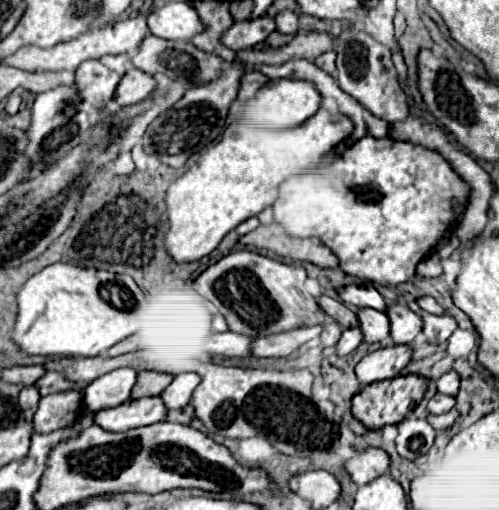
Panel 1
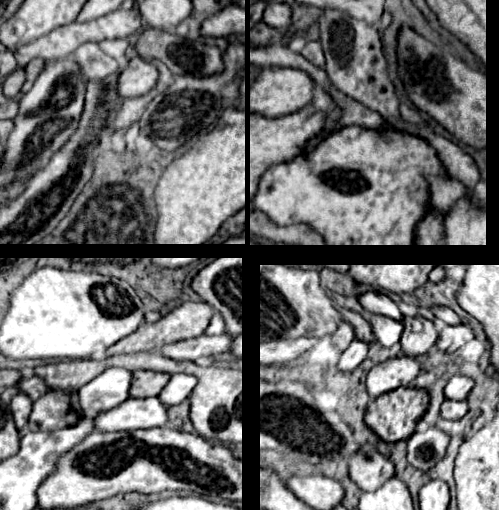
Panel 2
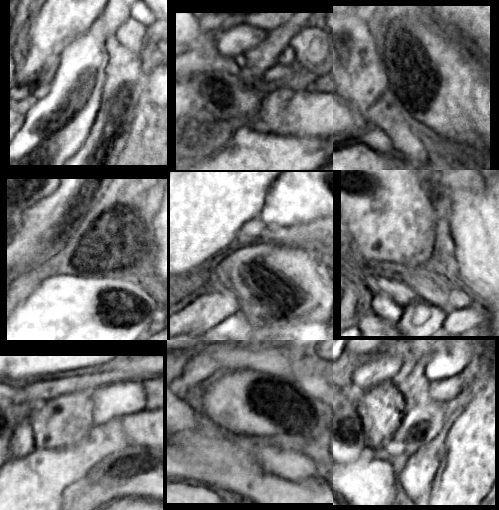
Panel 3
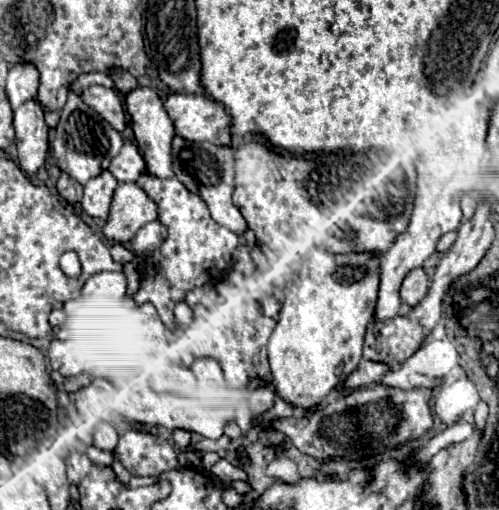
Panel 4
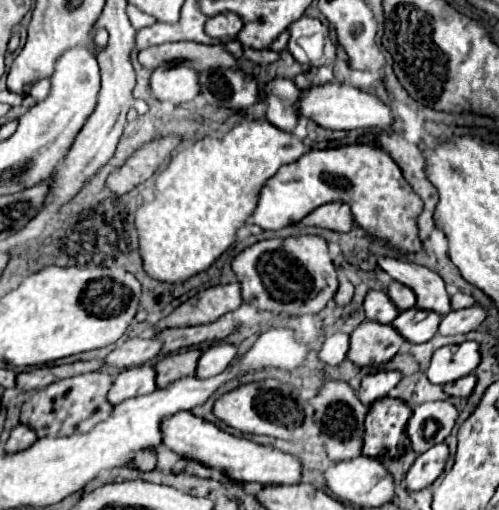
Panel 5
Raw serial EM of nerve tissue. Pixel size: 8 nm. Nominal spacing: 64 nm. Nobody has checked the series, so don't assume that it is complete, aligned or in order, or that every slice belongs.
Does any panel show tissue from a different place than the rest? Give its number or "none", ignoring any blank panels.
4

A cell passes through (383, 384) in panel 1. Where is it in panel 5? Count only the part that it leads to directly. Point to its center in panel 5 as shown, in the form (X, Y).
(386, 423)

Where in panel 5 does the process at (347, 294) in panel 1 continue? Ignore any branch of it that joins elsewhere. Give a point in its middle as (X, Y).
(401, 295)

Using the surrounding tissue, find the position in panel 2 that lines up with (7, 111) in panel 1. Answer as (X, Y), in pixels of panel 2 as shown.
(2, 100)

